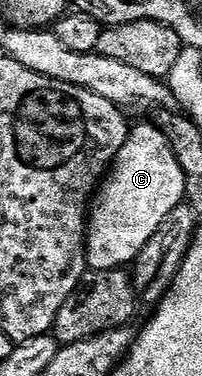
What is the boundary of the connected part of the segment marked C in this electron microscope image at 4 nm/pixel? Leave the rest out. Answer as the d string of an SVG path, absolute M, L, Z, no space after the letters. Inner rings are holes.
M146 121L139 127L129 128L120 153L114 158L108 174L103 178L90 204L86 221L86 266L91 271L116 271L133 264L134 258L144 249L146 242L170 218L172 209L186 198L186 175L172 153L172 145L156 129L153 122Z

